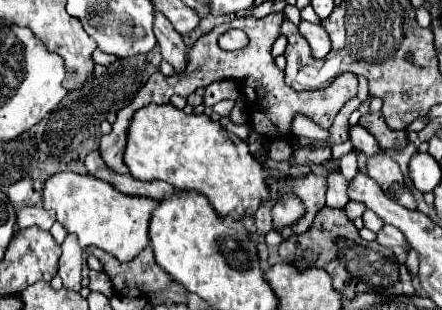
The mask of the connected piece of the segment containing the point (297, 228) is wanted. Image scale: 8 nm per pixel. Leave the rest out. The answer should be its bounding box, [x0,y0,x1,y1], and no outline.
[267,167,327,235]

